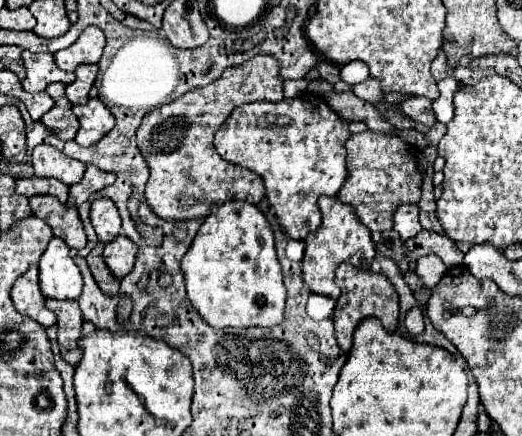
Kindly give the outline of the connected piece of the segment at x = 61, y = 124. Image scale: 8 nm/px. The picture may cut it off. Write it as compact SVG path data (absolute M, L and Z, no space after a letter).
M50 83L46 87L46 93L54 99L54 107L42 115L42 123L60 139L68 141L76 137L78 131L78 117L72 113L72 103L68 101L68 97L64 95L64 87L62 83Z

